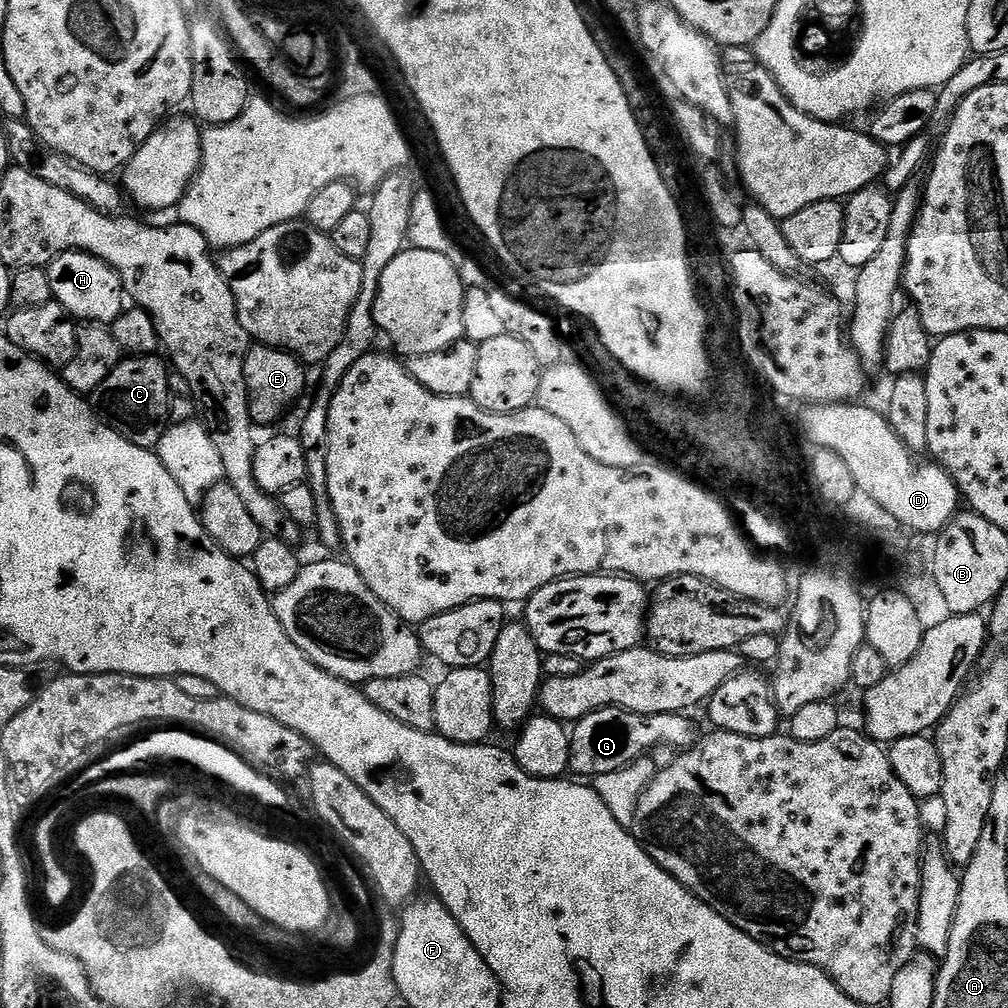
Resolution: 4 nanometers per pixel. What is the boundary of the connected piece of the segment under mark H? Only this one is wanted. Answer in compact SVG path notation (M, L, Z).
M64 252L46 269L52 300L66 309L69 316L96 326L111 326L126 310L126 297L120 275L106 262L85 252Z

